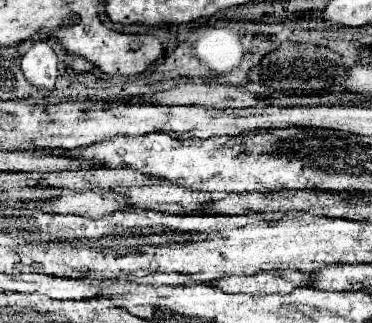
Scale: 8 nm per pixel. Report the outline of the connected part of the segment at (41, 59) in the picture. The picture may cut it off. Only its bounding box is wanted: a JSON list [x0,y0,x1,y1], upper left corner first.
[22,41,58,91]

